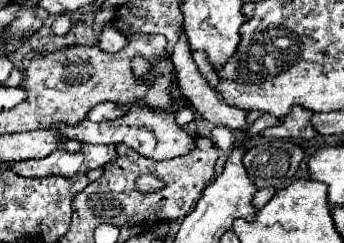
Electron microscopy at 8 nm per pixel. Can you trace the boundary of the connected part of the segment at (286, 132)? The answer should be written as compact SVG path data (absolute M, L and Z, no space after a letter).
M295 106L295 110L291 110L291 114L281 118L279 126L267 128L263 132L263 136L269 138L301 138L301 140L311 140L317 136L313 124L311 124L311 116L313 112L303 108L303 106Z

